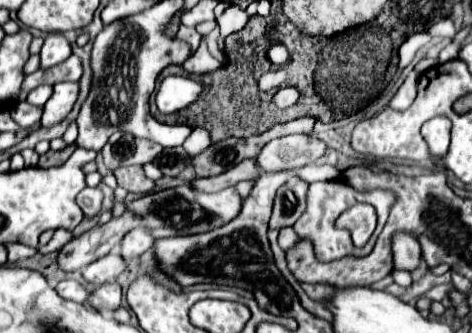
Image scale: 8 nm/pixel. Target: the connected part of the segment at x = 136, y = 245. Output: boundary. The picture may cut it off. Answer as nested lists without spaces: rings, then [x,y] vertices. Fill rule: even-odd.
[[[134,228],[134,230],[130,230],[130,232],[124,236],[124,240],[122,240],[122,244],[120,244],[120,256],[122,256],[124,260],[138,258],[138,256],[142,256],[146,250],[150,250],[152,244],[154,244],[154,238],[152,238],[152,234],[150,234],[148,230]]]

